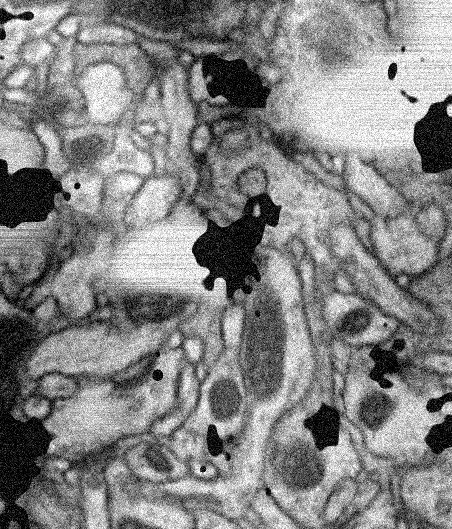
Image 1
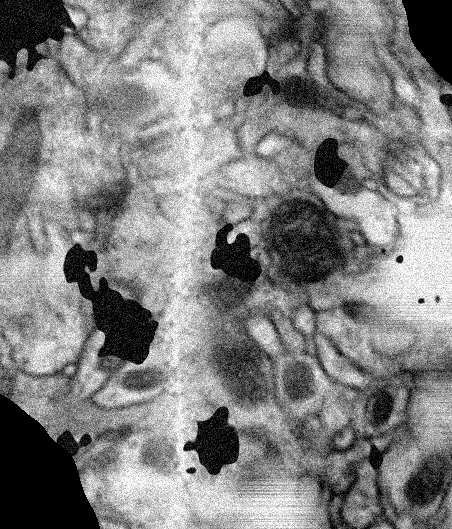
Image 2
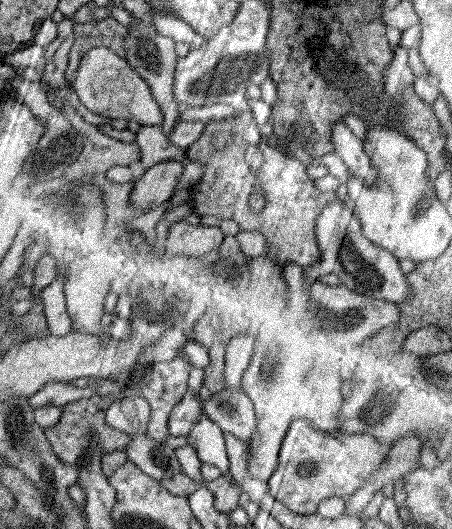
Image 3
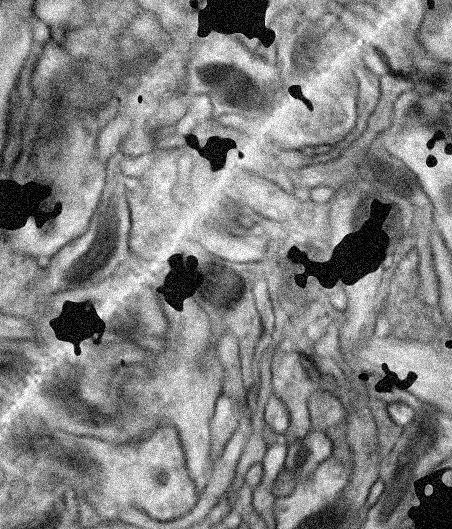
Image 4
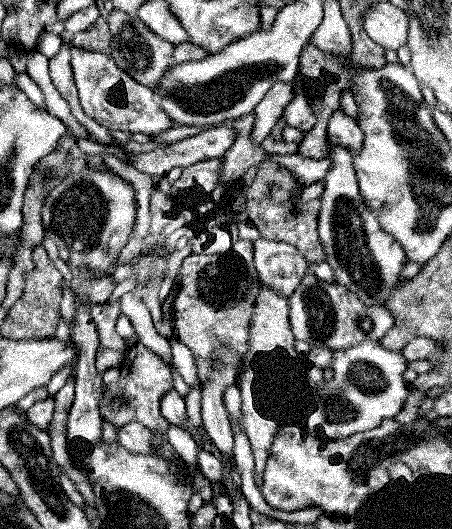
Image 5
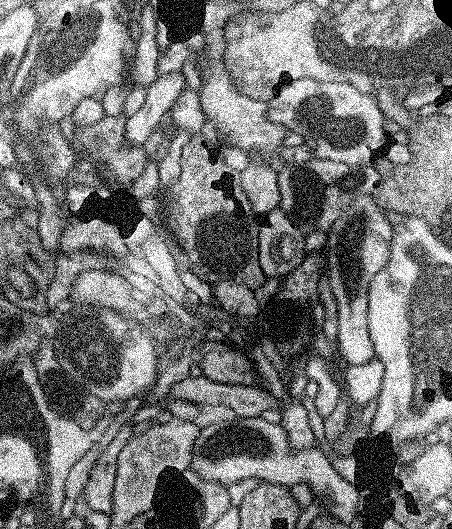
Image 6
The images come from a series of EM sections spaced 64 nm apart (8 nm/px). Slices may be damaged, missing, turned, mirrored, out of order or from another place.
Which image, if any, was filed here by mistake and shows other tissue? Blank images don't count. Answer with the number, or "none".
none

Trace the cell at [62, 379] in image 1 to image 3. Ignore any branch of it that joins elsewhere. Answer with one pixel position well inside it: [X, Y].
[60, 394]

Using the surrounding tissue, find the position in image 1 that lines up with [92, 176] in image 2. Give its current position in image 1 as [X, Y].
[297, 120]

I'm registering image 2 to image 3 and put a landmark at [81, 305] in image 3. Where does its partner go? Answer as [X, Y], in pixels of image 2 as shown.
[383, 228]

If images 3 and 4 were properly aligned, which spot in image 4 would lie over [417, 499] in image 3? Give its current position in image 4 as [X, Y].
[40, 499]

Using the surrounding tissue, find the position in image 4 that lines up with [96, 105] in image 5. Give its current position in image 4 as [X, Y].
[341, 120]

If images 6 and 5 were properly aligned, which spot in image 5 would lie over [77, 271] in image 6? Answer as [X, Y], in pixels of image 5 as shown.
[85, 282]

